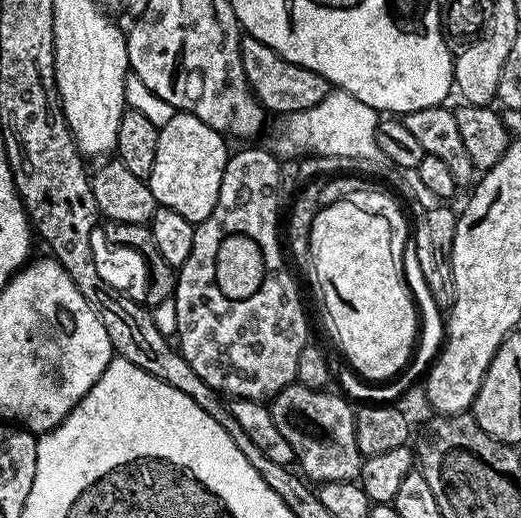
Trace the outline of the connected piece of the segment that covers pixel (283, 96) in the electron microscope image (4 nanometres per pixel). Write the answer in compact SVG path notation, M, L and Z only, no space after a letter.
M249 36L243 37L242 60L244 76L250 85L251 92L258 98L266 112L271 115L287 116L296 112L304 112L319 104L332 89L328 80L320 76L320 72L312 72L312 68L304 68L300 64L292 64L284 60L268 44Z

